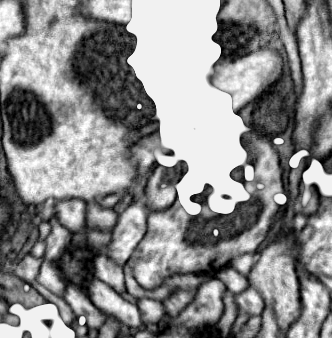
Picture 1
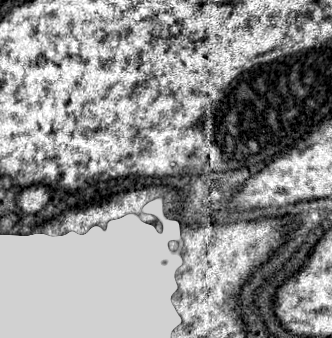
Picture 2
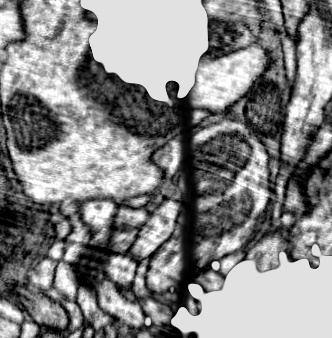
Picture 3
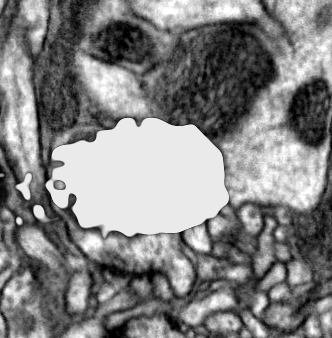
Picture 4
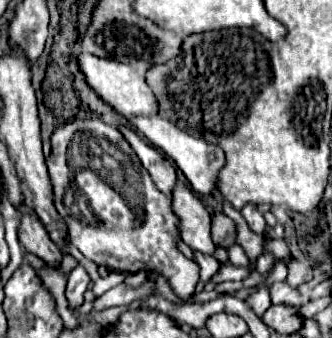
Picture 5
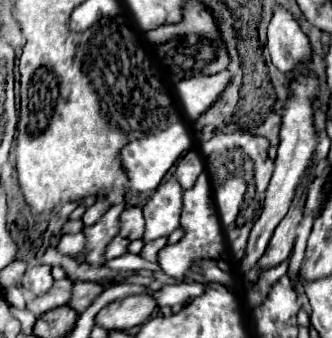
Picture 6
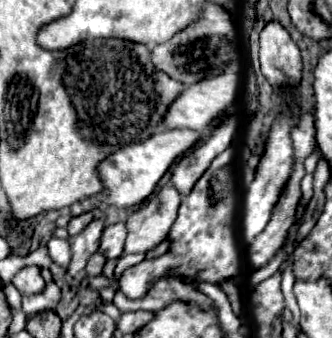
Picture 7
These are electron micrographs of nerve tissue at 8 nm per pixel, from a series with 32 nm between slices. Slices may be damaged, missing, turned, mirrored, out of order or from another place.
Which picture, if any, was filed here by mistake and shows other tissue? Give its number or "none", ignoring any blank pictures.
2

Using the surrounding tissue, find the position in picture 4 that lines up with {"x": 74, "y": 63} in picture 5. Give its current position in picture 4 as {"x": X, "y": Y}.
{"x": 75, "y": 64}

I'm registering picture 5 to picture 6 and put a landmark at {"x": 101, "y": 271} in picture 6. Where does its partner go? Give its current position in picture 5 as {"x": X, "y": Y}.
{"x": 245, "y": 280}

